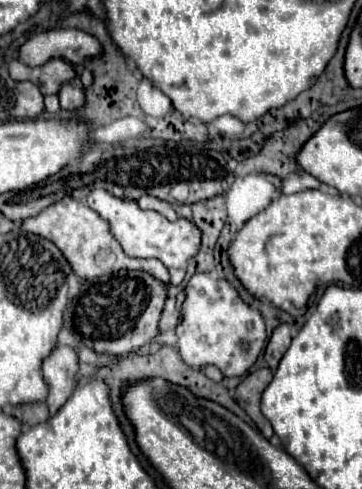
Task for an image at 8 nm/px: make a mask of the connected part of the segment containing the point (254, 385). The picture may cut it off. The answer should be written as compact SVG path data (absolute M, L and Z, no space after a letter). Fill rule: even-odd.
M268 367L264 369L254 369L238 387L236 387L236 403L246 411L246 415L256 423L258 431L266 437L272 439L274 429L270 425L270 421L262 415L260 411L260 397L262 391L268 387L268 383L272 381L272 371Z

